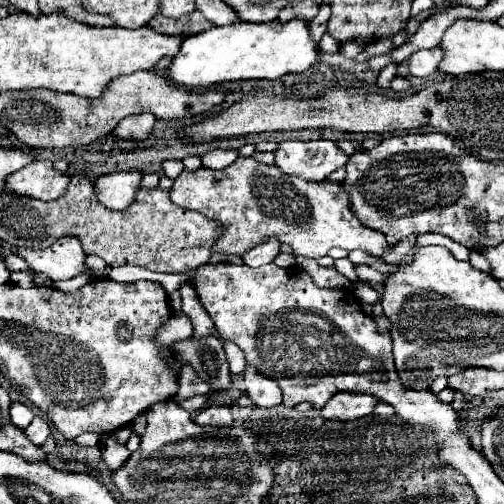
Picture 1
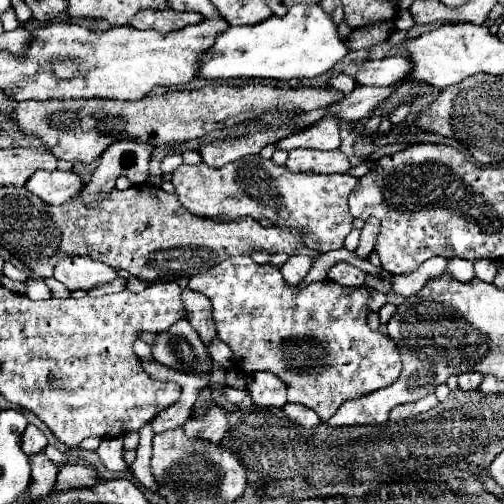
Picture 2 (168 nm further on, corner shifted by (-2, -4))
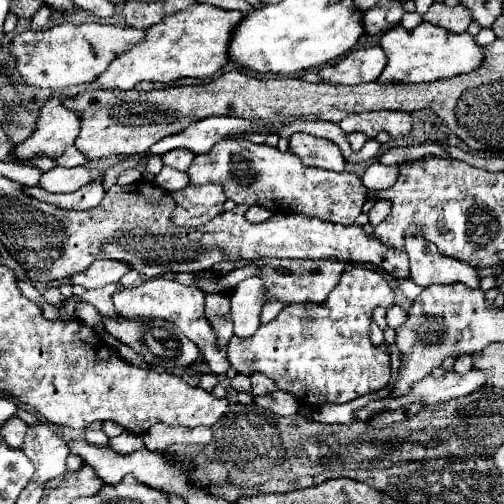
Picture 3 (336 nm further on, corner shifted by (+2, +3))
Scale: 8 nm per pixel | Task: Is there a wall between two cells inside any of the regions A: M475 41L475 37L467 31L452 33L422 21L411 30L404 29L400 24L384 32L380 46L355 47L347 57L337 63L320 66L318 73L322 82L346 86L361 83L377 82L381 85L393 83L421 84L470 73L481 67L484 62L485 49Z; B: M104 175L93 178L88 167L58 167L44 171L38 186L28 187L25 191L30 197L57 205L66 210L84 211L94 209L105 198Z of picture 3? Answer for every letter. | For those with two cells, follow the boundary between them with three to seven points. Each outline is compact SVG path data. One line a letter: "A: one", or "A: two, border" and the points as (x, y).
A: two, border (380, 45), (385, 55), (385, 65), (376, 81)
B: two, border (92, 180), (73, 191), (65, 193), (49, 192), (45, 188), (38, 186)

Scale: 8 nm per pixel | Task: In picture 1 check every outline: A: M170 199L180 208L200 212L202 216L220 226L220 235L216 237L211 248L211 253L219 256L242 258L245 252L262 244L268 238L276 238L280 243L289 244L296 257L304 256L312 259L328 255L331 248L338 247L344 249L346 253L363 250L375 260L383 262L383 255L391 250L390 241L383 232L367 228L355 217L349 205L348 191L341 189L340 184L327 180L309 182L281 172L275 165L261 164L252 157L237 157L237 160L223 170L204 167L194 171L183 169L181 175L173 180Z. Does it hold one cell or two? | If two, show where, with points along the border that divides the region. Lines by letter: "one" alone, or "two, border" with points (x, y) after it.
A: one

